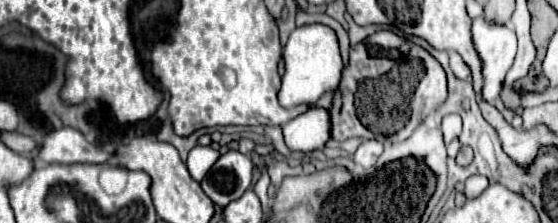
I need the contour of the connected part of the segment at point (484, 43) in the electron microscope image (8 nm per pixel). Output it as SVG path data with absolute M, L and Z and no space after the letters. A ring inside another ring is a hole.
M477 17L473 19L473 45L483 63L481 99L493 103L499 97L505 73L515 59L517 37L513 29L493 25L485 17Z

